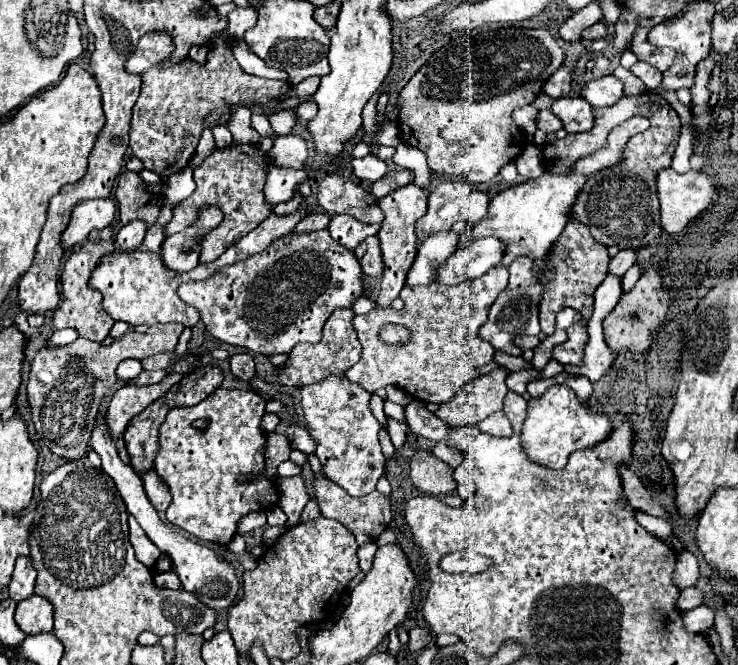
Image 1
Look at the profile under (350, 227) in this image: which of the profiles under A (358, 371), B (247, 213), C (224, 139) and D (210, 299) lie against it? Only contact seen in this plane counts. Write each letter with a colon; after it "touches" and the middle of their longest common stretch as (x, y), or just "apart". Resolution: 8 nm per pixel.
A: apart
B: apart
C: apart
D: touches (338, 242)

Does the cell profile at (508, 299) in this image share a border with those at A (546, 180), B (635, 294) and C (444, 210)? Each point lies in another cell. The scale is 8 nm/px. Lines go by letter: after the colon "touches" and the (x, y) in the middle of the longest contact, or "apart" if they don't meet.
A: touches (526, 255)
B: apart
C: apart

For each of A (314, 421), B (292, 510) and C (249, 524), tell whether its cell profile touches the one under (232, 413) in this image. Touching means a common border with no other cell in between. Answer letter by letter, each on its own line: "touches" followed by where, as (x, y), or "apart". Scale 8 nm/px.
A: apart
B: touches (279, 490)
C: touches (246, 515)

